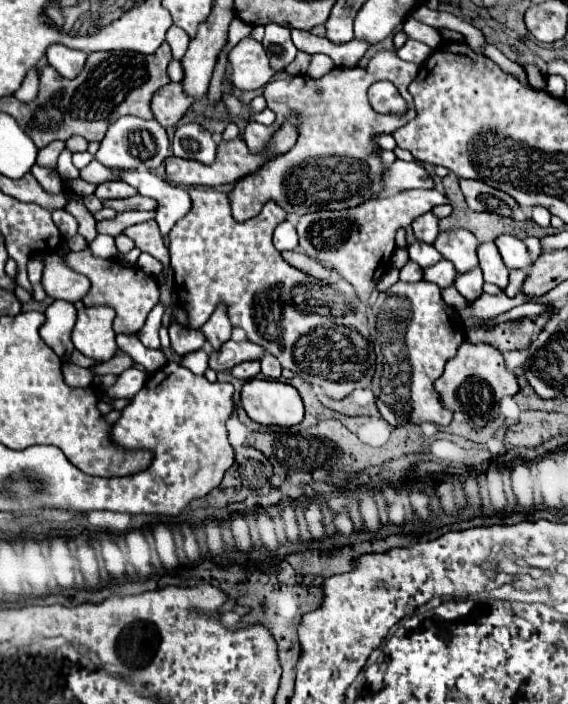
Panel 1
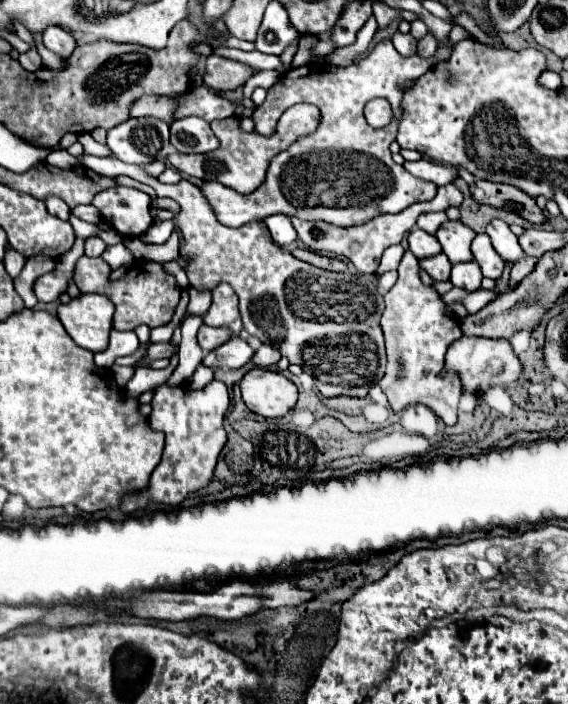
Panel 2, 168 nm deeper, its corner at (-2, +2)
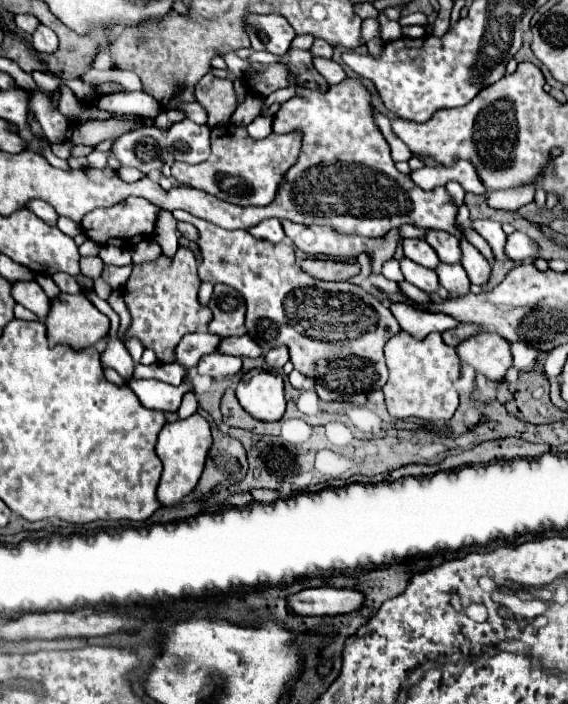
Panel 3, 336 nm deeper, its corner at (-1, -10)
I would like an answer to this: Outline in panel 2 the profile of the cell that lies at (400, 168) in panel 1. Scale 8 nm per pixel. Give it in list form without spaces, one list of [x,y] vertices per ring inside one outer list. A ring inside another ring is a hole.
[[[418,160],[418,162],[404,162],[404,168],[420,178],[420,180],[426,180],[426,182],[432,182],[436,186],[442,186],[442,184],[448,184],[452,182],[458,174],[456,174],[456,168],[446,168],[442,164],[436,164],[436,162],[430,162],[430,160]]]

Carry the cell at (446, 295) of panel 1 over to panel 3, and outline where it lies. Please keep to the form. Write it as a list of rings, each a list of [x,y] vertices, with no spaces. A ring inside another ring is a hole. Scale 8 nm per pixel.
[[[407,281],[399,282],[398,285],[402,292],[405,293],[409,298],[413,299],[415,302],[425,303],[430,301],[429,295],[417,288],[415,285]]]

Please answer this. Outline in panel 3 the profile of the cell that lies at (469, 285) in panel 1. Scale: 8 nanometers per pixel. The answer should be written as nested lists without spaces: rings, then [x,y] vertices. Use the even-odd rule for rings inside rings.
[[[439,262],[435,272],[437,272],[437,278],[439,278],[439,284],[449,292],[451,298],[459,298],[459,296],[469,292],[471,282],[469,282],[465,270],[461,268],[461,264]]]

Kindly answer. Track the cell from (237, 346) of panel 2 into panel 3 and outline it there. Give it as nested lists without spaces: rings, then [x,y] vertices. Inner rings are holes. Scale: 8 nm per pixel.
[[[221,352],[207,354],[197,364],[199,374],[207,374],[211,378],[217,376],[235,376],[241,372],[241,358],[237,356],[225,356]]]

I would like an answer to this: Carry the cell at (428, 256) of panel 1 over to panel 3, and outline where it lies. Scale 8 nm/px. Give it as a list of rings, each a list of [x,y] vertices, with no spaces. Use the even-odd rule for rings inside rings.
[[[405,238],[401,244],[403,244],[403,252],[409,260],[413,260],[425,268],[435,268],[439,264],[435,250],[423,238]]]

